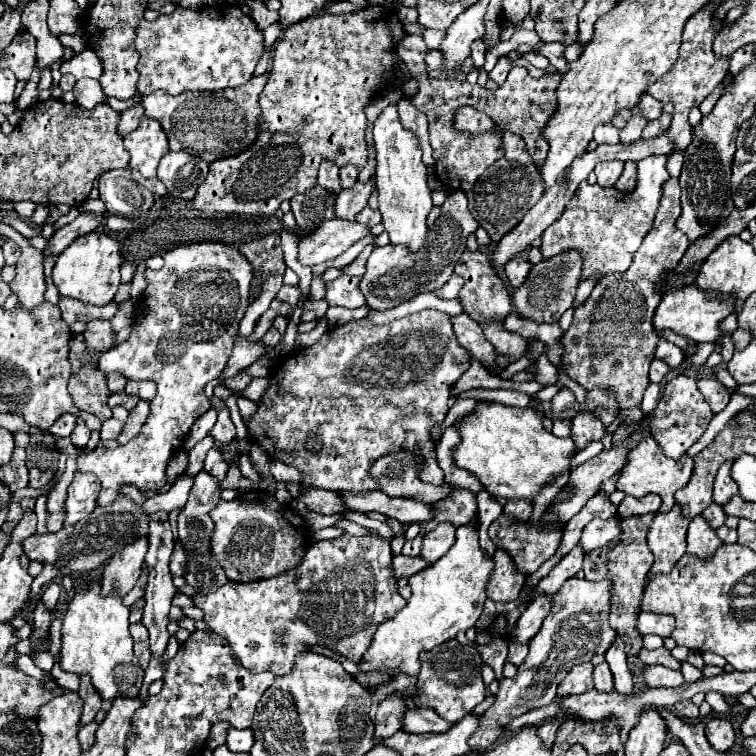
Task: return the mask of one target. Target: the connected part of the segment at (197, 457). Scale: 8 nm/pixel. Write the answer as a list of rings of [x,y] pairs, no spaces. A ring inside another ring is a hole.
[[[204,437],[200,443],[196,443],[188,453],[188,467],[186,467],[184,475],[190,475],[194,479],[204,469],[204,457],[210,449],[212,449],[212,441],[208,437]]]

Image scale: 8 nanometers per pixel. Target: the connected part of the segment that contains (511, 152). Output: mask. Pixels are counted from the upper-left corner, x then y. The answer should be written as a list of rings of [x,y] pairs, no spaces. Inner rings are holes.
[[[504,133],[504,151],[510,161],[520,161],[522,165],[532,163],[532,157],[528,155],[524,141],[514,133]]]

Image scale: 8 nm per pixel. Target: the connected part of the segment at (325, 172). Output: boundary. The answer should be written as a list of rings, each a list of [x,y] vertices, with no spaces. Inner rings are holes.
[[[324,159],[320,163],[320,171],[318,171],[318,183],[324,185],[324,189],[332,189],[334,193],[340,193],[340,183],[338,183],[338,165]]]

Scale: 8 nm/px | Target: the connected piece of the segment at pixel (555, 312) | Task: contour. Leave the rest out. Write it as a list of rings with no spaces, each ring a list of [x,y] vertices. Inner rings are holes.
[[[576,253],[552,257],[552,261],[540,261],[538,265],[532,267],[528,281],[512,295],[514,299],[518,299],[518,313],[522,317],[532,317],[538,323],[558,323],[562,313],[574,301],[578,277],[580,277],[580,257],[576,257]]]

